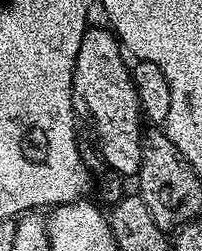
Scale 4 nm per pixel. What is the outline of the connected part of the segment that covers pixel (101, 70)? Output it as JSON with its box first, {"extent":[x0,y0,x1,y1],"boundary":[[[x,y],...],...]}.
{"extent":[73,24,141,176],"boundary":[[[93,24],[83,32],[79,56],[75,56],[73,101],[79,107],[80,113],[82,110],[89,117],[89,122],[97,133],[97,146],[101,149],[101,158],[113,169],[110,171],[117,176],[133,176],[141,167],[141,105],[135,92],[130,63],[125,63],[126,55],[121,43],[117,41],[117,35],[112,29],[101,26]]]}

